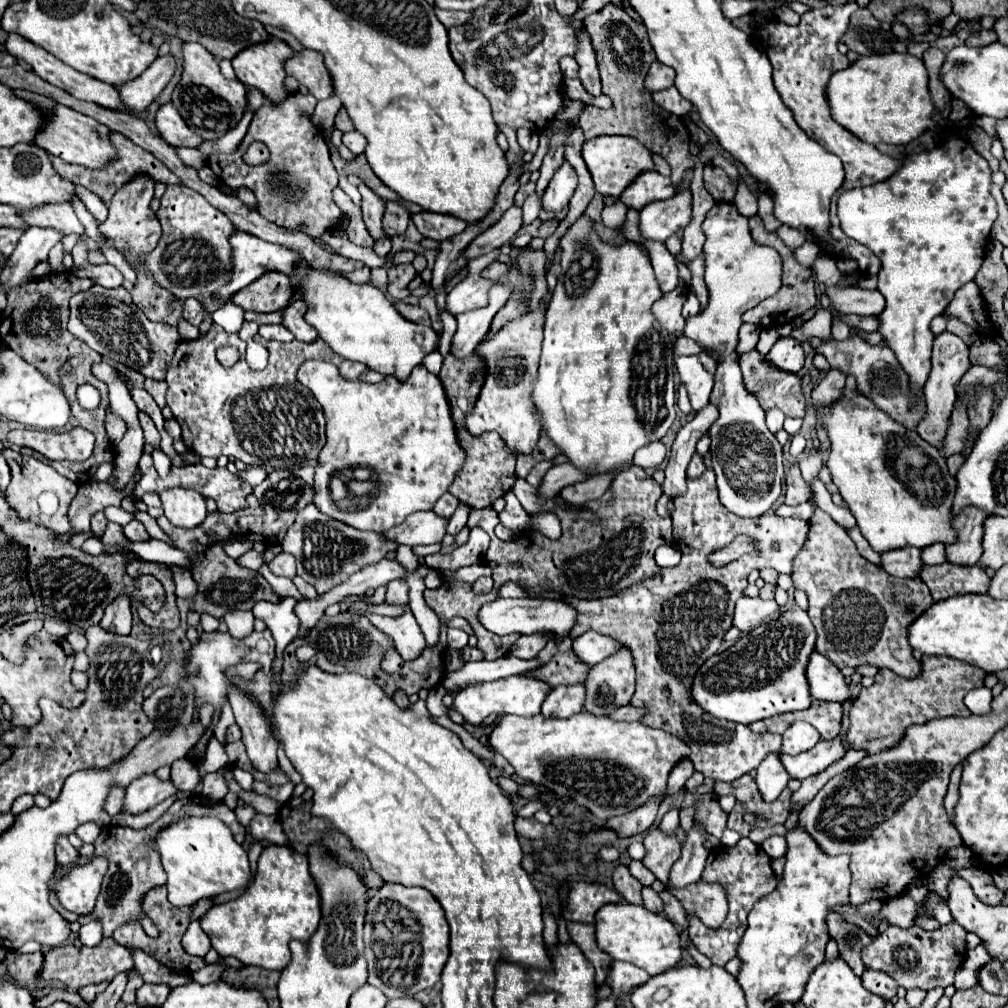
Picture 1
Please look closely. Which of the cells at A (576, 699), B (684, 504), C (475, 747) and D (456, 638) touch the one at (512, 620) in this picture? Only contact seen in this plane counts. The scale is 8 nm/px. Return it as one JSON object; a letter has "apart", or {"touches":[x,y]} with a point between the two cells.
{"A":"apart","B":{"touches":[565,603]},"C":"apart","D":"apart"}

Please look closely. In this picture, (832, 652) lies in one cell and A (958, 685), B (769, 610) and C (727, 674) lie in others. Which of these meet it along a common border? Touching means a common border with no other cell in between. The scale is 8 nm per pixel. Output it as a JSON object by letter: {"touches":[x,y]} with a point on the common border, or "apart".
{"A":{"touches":[900,675]},"B":"apart","C":{"touches":[814,628]}}

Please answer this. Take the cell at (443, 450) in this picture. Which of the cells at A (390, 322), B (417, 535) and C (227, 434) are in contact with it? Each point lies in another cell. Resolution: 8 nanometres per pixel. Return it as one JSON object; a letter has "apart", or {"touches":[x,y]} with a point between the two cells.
{"A":{"touches":[407,376]},"B":{"touches":[406,517]},"C":{"touches":[315,396]}}

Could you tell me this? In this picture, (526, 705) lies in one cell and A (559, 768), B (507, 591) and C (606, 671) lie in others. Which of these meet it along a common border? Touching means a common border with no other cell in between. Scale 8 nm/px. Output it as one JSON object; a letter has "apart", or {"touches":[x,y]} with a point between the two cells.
{"A":{"touches":[520,715]},"B":"apart","C":"apart"}

